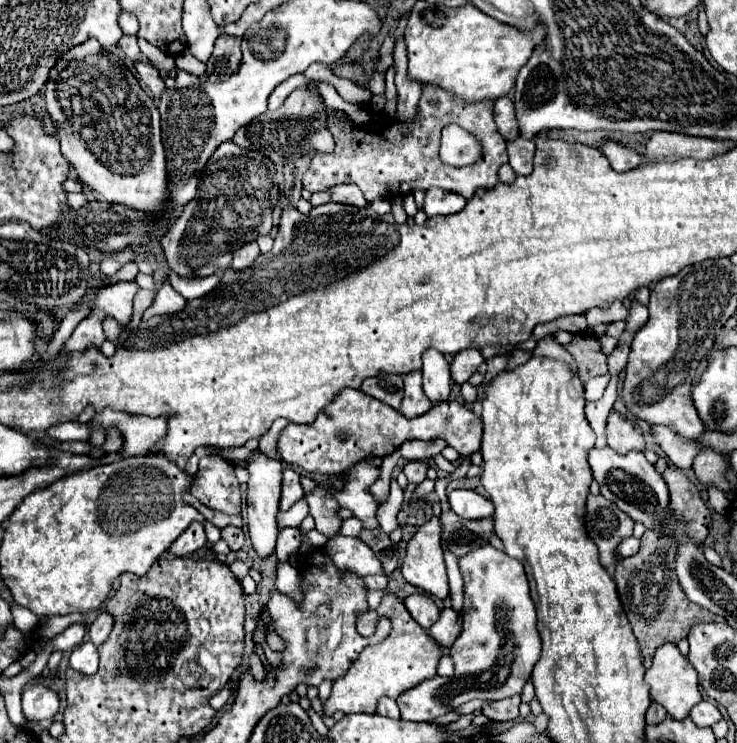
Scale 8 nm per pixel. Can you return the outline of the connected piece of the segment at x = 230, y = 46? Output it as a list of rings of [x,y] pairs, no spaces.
[[[219,35],[219,39],[215,41],[213,55],[207,61],[207,73],[211,83],[225,81],[239,69],[239,63],[241,63],[239,43],[241,43],[239,37]]]

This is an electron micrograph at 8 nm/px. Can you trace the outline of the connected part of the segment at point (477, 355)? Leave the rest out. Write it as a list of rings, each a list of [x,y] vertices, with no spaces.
[[[471,347],[471,349],[459,351],[455,355],[453,363],[451,363],[451,375],[453,375],[451,379],[455,383],[459,383],[459,385],[465,383],[477,371],[477,367],[481,363],[485,363],[485,357],[483,357],[483,353],[481,353],[479,347]]]

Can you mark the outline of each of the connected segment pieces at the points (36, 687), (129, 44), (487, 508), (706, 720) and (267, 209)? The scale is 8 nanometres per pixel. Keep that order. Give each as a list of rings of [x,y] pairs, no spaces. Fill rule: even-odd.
[[[33,683],[33,687],[23,689],[23,715],[29,721],[43,721],[59,711],[59,695],[43,683]]]
[[[123,35],[121,41],[119,41],[119,45],[121,45],[123,53],[125,53],[129,59],[139,59],[141,51],[139,51],[139,47],[137,47],[137,37],[127,37],[127,35]]]
[[[455,489],[449,493],[451,509],[463,519],[483,519],[493,515],[493,503],[469,489]]]
[[[705,699],[705,701],[699,701],[691,709],[689,717],[695,721],[697,727],[713,727],[717,721],[721,721],[721,711],[717,709],[715,703],[711,703],[711,701]]]
[[[231,141],[221,143],[221,147],[211,155],[211,159],[207,161],[207,167],[203,169],[195,199],[187,203],[179,219],[161,239],[169,269],[175,271],[179,277],[197,277],[197,279],[209,277],[219,269],[229,267],[235,249],[255,241],[261,235],[269,235],[273,207],[279,203],[279,185],[271,179],[273,173],[275,173],[275,165],[261,151],[243,149]]]

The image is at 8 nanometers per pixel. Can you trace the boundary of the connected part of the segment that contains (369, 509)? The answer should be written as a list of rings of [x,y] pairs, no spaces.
[[[359,461],[341,475],[343,487],[333,491],[333,497],[339,503],[339,507],[347,507],[357,519],[361,519],[363,529],[367,531],[379,529],[379,521],[377,521],[379,505],[375,497],[369,493],[369,487],[379,479],[379,475],[381,475],[379,467],[367,461]]]

